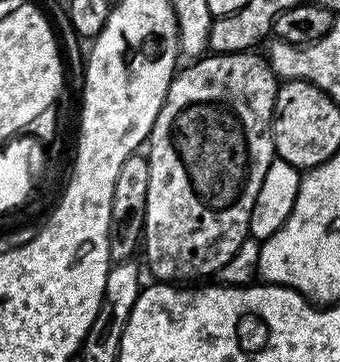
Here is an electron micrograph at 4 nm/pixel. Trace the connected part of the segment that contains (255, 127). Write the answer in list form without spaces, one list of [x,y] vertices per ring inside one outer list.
[[[255,51],[222,52],[205,54],[193,59],[189,68],[181,67],[172,77],[168,93],[164,99],[162,110],[158,110],[158,118],[154,122],[152,132],[146,141],[146,155],[150,166],[150,186],[146,186],[146,214],[144,215],[144,234],[142,237],[143,263],[153,272],[160,282],[196,282],[199,276],[215,277],[224,266],[239,252],[242,242],[249,237],[250,210],[254,210],[254,198],[258,198],[258,189],[262,187],[262,178],[266,178],[266,170],[270,170],[270,162],[276,156],[276,147],[272,141],[272,115],[276,101],[278,77],[270,67],[267,59]]]

